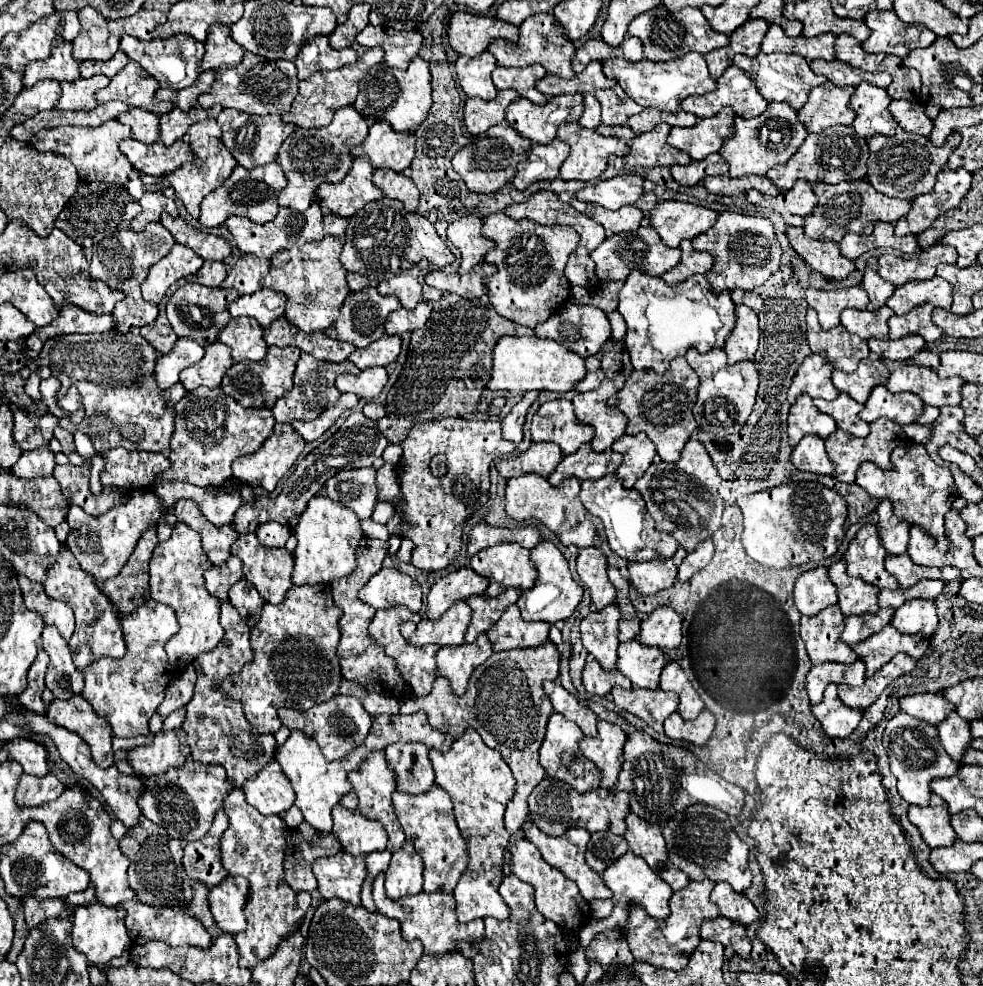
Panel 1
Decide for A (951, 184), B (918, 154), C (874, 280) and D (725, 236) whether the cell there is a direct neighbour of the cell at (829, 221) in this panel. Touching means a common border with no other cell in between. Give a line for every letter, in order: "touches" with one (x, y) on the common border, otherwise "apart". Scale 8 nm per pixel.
A: touches (906, 214)
B: touches (884, 194)
C: apart
D: apart

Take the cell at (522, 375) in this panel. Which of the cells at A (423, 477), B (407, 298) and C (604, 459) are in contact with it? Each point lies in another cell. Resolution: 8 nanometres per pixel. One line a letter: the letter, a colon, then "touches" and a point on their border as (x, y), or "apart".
A: touches (531, 390)
B: apart
C: apart

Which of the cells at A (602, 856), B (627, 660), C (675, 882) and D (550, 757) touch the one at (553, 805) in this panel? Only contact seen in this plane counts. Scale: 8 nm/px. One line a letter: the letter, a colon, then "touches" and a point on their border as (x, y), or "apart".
A: touches (607, 831)
B: apart
C: touches (625, 823)
D: touches (570, 784)

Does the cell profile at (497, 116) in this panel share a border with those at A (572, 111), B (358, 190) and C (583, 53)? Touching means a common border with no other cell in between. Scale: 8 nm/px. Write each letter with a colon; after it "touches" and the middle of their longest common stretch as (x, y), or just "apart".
A: touches (508, 106)
B: apart
C: apart

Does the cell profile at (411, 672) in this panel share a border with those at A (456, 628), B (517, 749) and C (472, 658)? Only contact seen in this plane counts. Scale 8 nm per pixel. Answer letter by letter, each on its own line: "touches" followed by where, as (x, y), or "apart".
A: touches (411, 643)
B: touches (428, 692)
C: touches (435, 661)

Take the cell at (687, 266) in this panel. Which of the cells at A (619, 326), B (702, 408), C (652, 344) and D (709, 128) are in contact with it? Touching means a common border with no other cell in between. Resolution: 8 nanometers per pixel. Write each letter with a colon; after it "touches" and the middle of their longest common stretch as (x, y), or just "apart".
A: apart
B: apart
C: touches (681, 281)
D: apart

